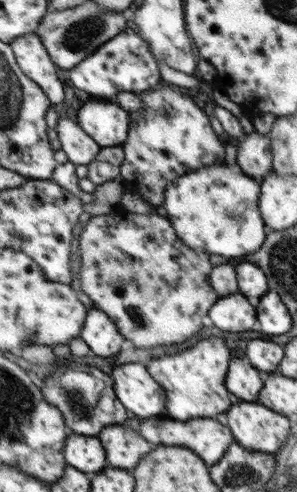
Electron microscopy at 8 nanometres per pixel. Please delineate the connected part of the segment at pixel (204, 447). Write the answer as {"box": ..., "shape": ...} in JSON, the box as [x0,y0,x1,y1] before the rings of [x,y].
{"box":[141,418,233,464],"shape":[[[149,418],[141,424],[141,436],[149,440],[151,444],[165,444],[165,446],[185,446],[199,454],[207,464],[219,462],[219,458],[227,452],[227,446],[233,444],[231,430],[223,426],[221,422],[213,418],[197,418],[189,422],[177,422],[177,420],[165,420],[165,418]]]}

